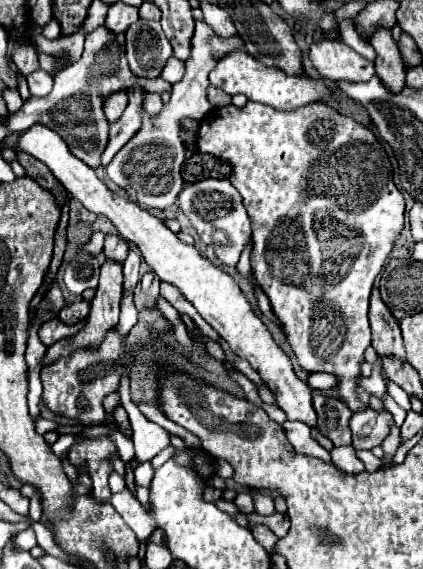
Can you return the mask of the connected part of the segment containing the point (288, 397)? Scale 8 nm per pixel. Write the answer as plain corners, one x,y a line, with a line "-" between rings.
35,124
25,132
21,132
17,138
17,148
41,160
53,172
53,176
63,184
63,188
73,198
77,198
87,210
95,214
105,214
117,226
119,234
141,250
141,256
153,268
153,272
163,282
177,286
181,294
197,308
201,318
209,326
213,326
219,332
219,336
231,346
231,350
237,356
251,362
251,366
259,372
261,380
265,380
265,384
275,394
277,406
287,414
289,420
301,420
309,426
315,426
311,388
295,376
289,356
275,344
265,324
251,310
237,282
227,272
223,272
221,266
207,260
195,246
181,242
177,234
173,234
159,218
151,216
147,210
141,210
135,202
113,196
111,190
95,176
95,170
91,170
85,162
79,162
79,158
75,158
71,150
67,150
67,144
63,142
63,138
59,138
59,134
55,134
53,130
47,130
47,126

